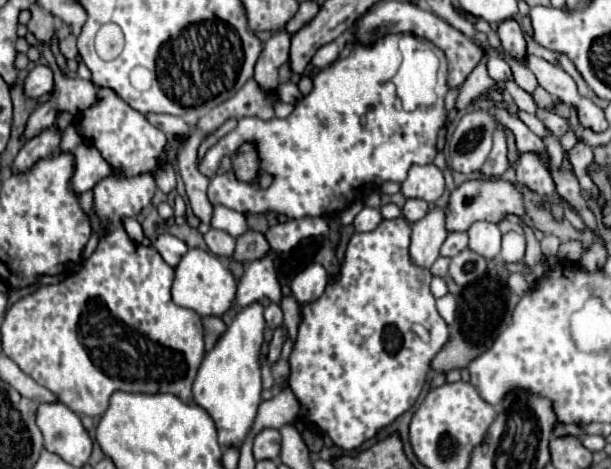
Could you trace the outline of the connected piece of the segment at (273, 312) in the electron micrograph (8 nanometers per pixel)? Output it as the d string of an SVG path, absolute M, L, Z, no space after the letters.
M272 303L270 307L266 307L266 311L264 311L264 317L266 317L266 323L268 323L268 327L274 331L276 327L280 327L282 325L282 309L276 305L276 303Z

